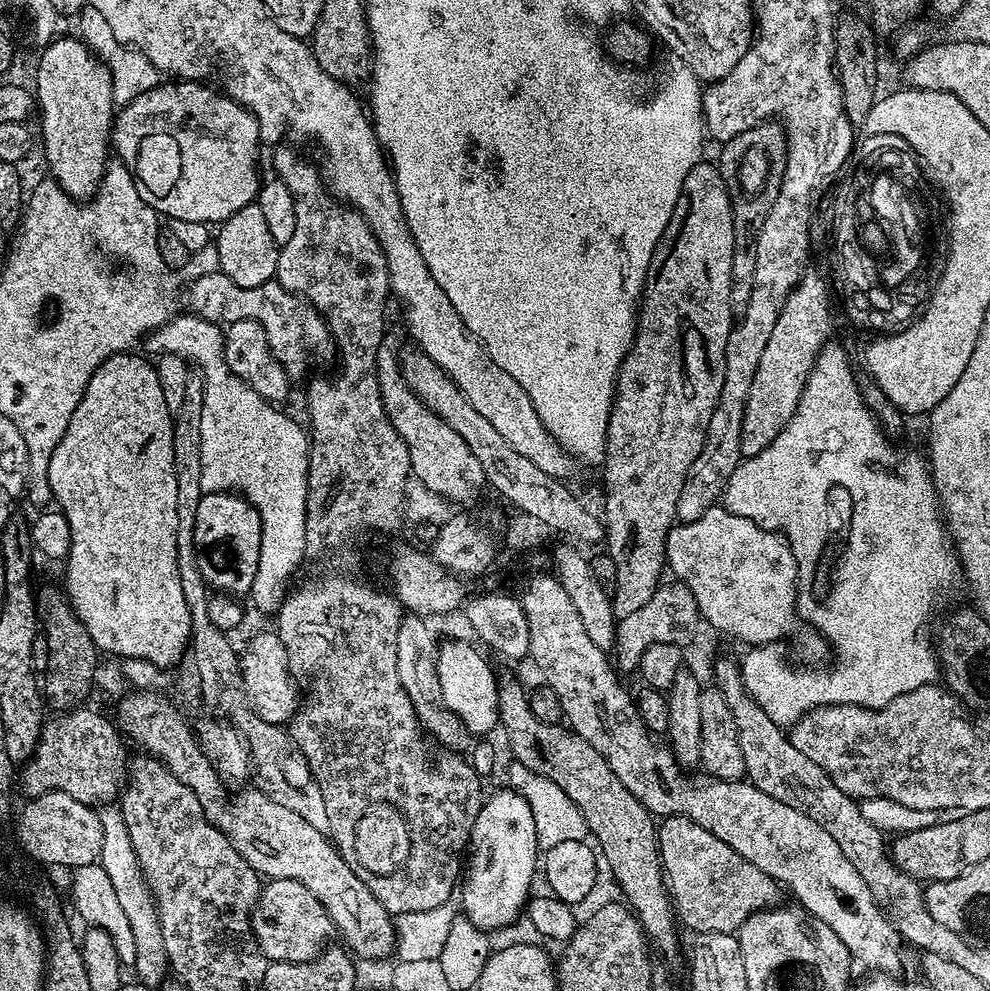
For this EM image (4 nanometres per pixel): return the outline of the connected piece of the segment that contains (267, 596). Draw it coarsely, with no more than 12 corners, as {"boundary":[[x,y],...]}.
{"boundary":[[219,355],[202,375],[202,490],[264,521],[250,601],[306,560],[295,422]]}

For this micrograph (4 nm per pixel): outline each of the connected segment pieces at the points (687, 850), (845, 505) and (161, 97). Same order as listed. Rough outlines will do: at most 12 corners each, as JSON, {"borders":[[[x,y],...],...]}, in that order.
{"borders":[[[689,816],[659,821],[689,933],[739,933],[781,885]],[[843,343],[723,507],[779,530],[836,655],[752,646],[778,725],[937,679],[961,583],[925,457]],[[204,82],[115,113],[161,217],[219,225],[262,177],[256,117]]]}

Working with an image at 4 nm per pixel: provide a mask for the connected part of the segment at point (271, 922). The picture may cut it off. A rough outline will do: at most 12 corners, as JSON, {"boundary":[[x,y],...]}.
{"boundary":[[268,880],[252,933],[269,962],[310,962],[334,929],[302,882]]}

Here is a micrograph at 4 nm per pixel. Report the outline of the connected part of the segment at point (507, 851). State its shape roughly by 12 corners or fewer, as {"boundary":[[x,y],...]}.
{"boundary":[[507,786],[474,818],[463,915],[521,919],[538,876],[530,802]]}

